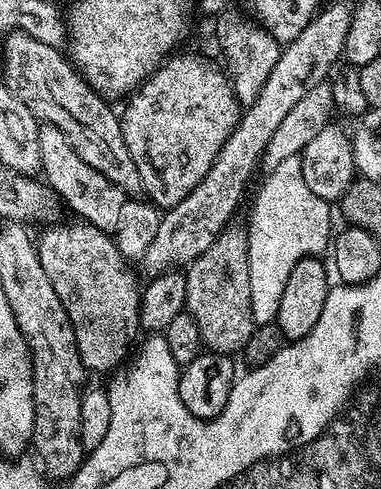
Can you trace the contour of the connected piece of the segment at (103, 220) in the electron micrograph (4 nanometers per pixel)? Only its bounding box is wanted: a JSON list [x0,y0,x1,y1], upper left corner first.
[39,124,128,234]

